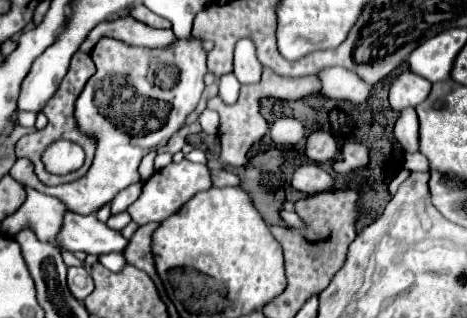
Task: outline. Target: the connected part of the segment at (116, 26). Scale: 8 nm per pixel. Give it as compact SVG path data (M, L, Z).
M117 18L101 22L93 32L85 38L85 44L81 44L81 52L91 52L91 48L97 44L101 36L117 38L131 46L145 46L145 48L169 48L177 38L173 30L159 30L153 26L147 26L135 18Z

